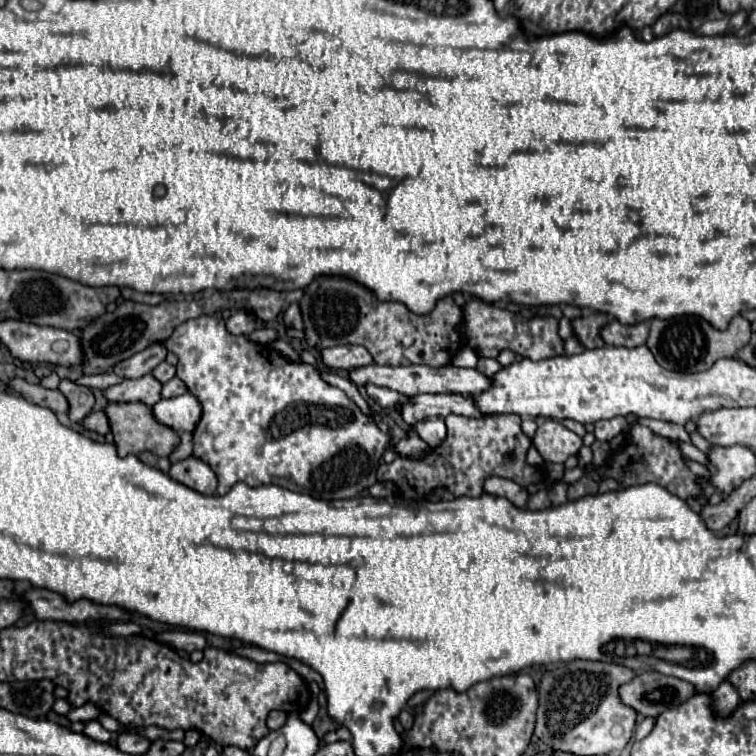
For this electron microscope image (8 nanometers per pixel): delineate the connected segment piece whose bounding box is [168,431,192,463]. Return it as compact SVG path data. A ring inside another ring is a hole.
M180 433L180 443L176 445L176 449L172 451L172 455L168 457L172 463L176 463L176 461L182 461L182 459L186 459L186 457L190 457L192 455L192 433Z

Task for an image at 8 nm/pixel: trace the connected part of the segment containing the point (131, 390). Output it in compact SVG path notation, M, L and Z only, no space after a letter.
M150 373L140 377L140 379L124 379L118 385L112 385L108 389L104 389L104 397L110 403L130 403L130 401L140 401L148 407L156 405L162 397L160 397L160 381L156 381Z

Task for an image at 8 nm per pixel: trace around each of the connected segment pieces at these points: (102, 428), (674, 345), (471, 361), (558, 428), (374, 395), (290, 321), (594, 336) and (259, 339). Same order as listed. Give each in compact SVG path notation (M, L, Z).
M96 411L96 413L86 415L86 419L80 423L80 427L82 427L82 431L94 431L98 435L106 435L110 431L104 411Z
M684 315L684 317L674 317L674 319L652 319L646 347L650 347L660 367L666 367L670 371L694 373L694 371L710 369L718 359L734 357L748 341L750 341L750 323L742 315L736 315L730 321L726 331L716 331L702 317Z
M462 347L454 357L452 357L452 361L450 361L450 365L456 365L456 367L476 367L476 363L478 363L478 357L476 357L476 353L470 349L470 347Z
M552 419L540 421L540 427L532 443L544 457L544 461L550 463L564 463L570 455L576 455L582 447L582 439L574 431L566 429L562 423Z
M368 385L366 387L366 393L370 399L374 399L378 405L382 407L398 407L400 403L406 403L408 397L392 391L392 389L386 389L386 387L376 387L376 385Z
M292 303L286 311L284 311L284 325L292 327L292 329L302 329L302 315L296 303Z
M584 313L582 317L572 321L572 333L586 349L598 349L606 345L600 337L600 331L608 323L610 323L610 317L602 313Z
M256 329L256 331L252 331L250 335L248 335L248 339L250 341L254 341L254 343L268 343L268 341L274 341L276 339L276 331L274 329Z

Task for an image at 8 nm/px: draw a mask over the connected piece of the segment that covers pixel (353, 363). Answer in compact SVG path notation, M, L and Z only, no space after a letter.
M342 345L322 351L322 361L328 369L356 369L372 363L372 355L362 345Z

